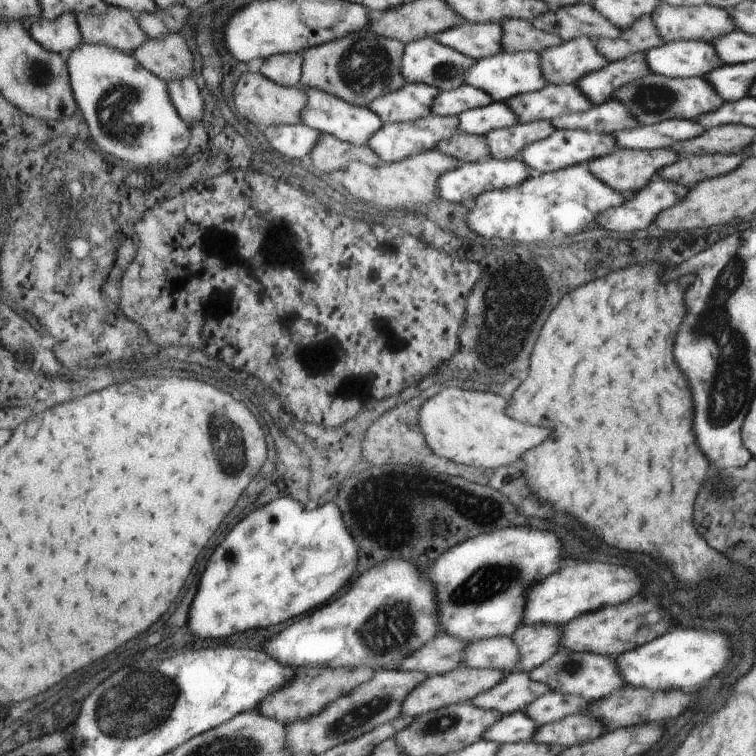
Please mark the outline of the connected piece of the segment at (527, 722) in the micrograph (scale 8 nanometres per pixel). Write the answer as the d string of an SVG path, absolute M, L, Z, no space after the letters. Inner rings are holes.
M515 712L503 715L499 723L496 723L483 740L502 743L523 743L532 741L534 734L538 730L538 724L526 716L526 712Z

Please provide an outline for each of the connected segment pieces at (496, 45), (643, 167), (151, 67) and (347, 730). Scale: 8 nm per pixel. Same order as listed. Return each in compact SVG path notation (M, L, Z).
M461 21L456 28L440 32L435 39L472 59L490 58L504 51L504 30L501 23L472 24Z
M618 148L611 155L591 160L587 166L604 184L611 185L619 192L629 195L646 188L663 168L678 163L679 159L679 153L675 149Z
M180 33L166 34L160 40L149 38L134 55L152 74L166 82L192 77L192 52Z
M408 670L376 671L375 678L370 683L360 684L350 695L340 696L335 703L328 704L318 716L310 716L308 720L296 720L287 724L288 745L291 746L292 755L312 752L315 755L330 751L339 744L354 740L366 732L370 732L380 724L396 720L403 714L403 704L408 696L424 684L428 678L424 672L408 672Z

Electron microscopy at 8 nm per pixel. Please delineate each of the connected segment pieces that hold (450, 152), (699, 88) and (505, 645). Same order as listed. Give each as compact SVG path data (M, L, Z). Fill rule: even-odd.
M459 133L446 142L442 142L438 149L448 156L452 156L464 163L478 162L490 158L491 146L484 135Z
M656 73L643 79L626 84L615 96L626 106L626 110L640 122L640 125L660 124L664 120L688 119L699 121L702 116L718 110L726 100L712 88L712 84L703 77L668 78Z
M495 636L494 638L470 641L470 644L466 646L466 652L464 652L464 660L467 662L461 666L467 666L468 668L498 668L509 671L518 664L520 654L518 654L518 649L512 642L511 637Z

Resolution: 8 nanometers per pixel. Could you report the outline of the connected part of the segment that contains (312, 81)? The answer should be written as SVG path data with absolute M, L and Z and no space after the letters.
M369 28L351 32L337 41L332 40L303 52L305 61L301 86L332 93L348 104L368 108L372 100L404 88L407 82L403 74L405 48L403 41L386 38Z

